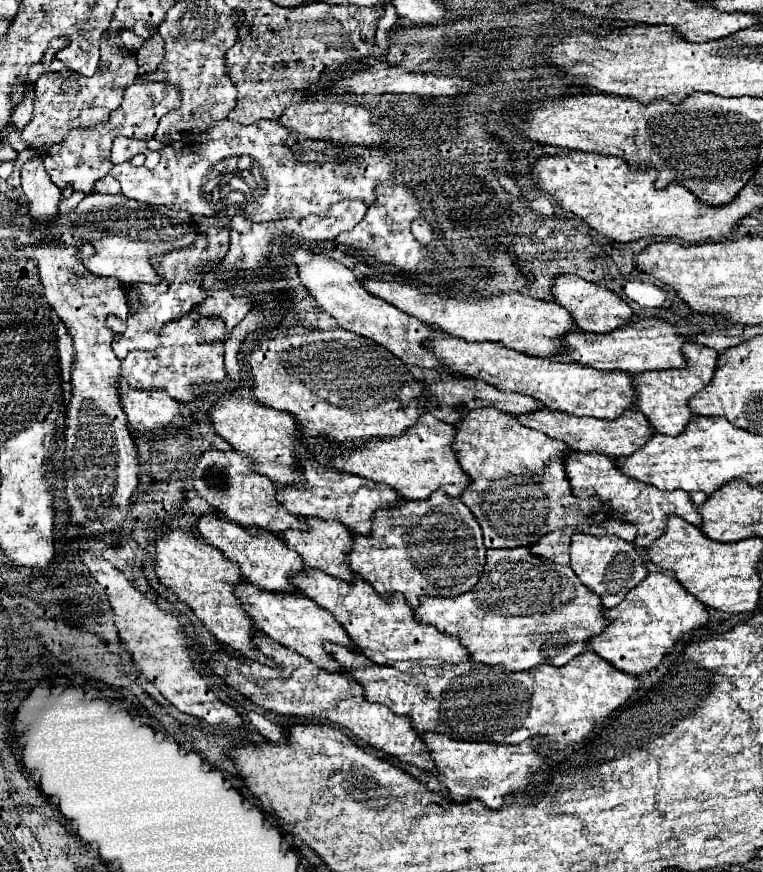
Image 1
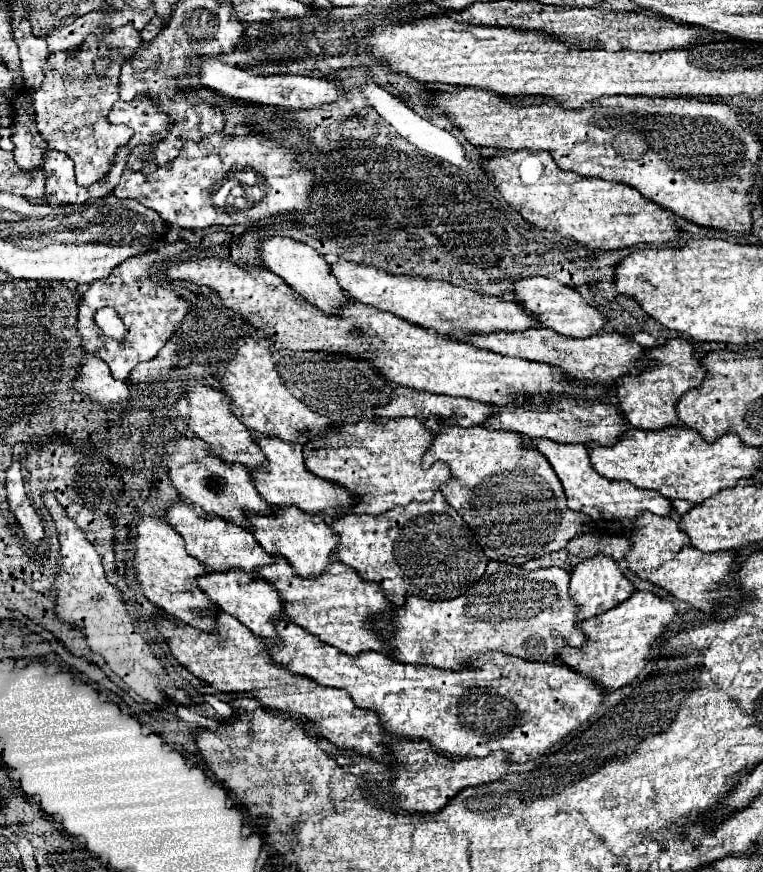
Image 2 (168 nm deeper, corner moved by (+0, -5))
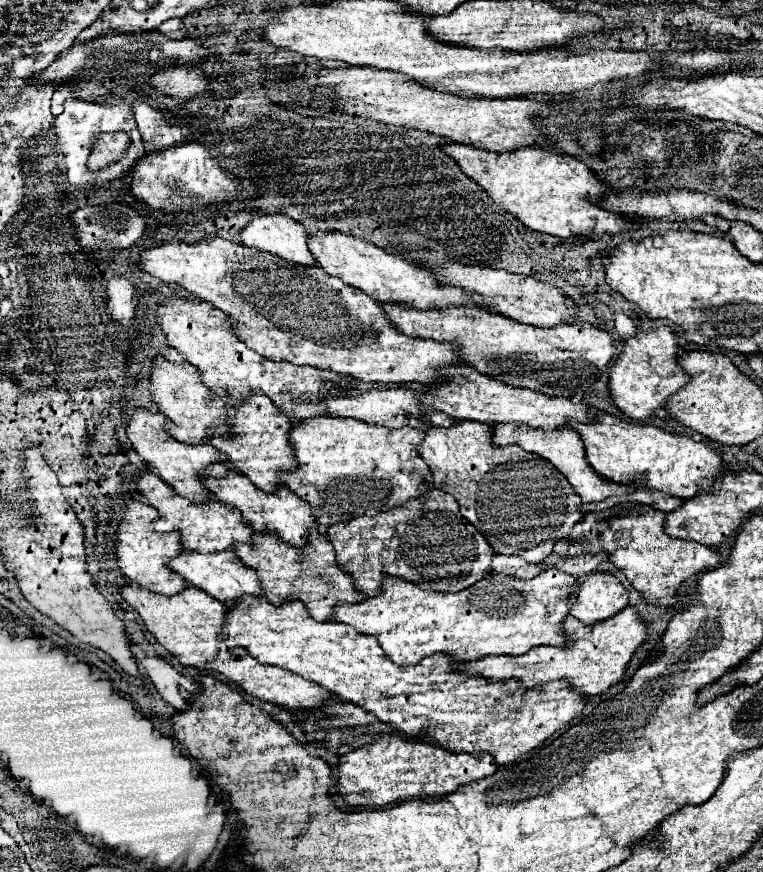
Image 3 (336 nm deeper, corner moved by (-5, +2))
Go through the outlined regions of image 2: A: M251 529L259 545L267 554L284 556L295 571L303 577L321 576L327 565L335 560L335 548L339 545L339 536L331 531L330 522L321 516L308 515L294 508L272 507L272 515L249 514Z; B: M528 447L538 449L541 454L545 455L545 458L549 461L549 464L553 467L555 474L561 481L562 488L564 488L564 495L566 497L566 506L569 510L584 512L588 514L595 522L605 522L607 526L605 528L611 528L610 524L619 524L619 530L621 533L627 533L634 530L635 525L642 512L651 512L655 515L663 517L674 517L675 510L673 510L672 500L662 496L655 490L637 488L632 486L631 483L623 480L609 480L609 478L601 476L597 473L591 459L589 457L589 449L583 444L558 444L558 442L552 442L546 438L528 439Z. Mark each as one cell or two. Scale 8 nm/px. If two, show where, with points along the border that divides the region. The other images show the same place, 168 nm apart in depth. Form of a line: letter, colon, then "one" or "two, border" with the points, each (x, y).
A: one
B: one

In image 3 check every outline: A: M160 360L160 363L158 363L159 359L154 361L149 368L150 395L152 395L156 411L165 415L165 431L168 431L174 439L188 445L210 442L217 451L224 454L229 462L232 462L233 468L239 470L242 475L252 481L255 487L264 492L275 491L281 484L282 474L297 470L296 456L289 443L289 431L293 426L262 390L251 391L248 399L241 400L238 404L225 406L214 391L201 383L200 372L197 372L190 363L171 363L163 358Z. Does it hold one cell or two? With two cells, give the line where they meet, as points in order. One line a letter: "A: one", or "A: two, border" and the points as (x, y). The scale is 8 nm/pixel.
A: two, border (227, 406), (225, 413), (228, 436), (213, 433), (208, 438), (209, 441)

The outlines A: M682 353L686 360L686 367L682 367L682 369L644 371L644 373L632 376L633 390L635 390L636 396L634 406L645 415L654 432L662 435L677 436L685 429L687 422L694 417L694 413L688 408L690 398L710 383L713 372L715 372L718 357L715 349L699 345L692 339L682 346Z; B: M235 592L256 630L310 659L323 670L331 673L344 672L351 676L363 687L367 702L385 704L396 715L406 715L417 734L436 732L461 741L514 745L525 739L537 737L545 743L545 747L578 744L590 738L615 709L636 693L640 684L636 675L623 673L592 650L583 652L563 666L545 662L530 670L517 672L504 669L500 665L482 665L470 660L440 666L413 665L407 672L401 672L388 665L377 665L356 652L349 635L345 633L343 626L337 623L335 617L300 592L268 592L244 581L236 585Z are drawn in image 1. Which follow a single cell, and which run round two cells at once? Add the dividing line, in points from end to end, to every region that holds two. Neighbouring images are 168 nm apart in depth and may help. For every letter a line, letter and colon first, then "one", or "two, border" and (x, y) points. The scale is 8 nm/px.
A: one
B: two, border (353, 648), (329, 640), (322, 645), (342, 671)

